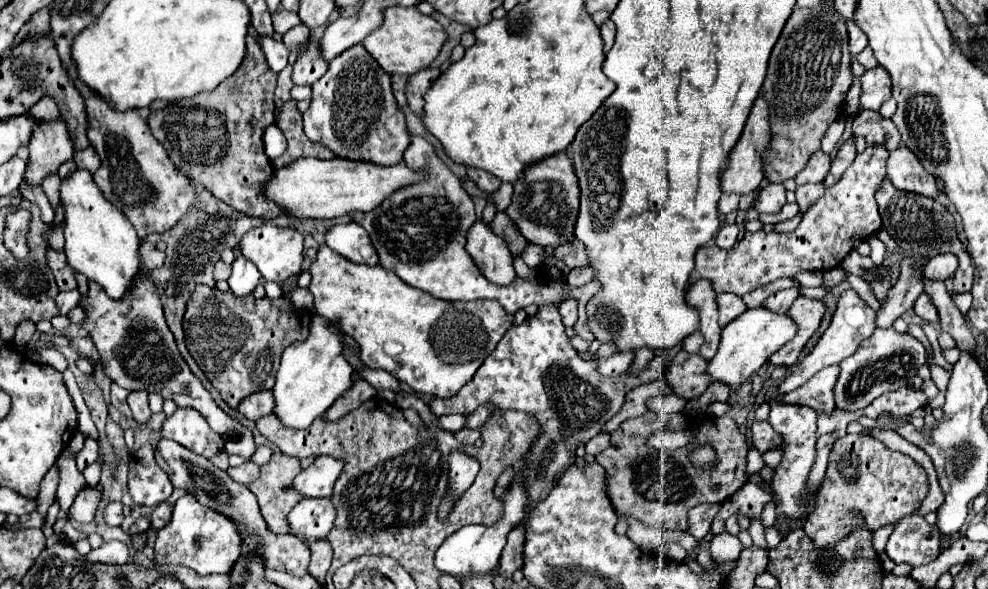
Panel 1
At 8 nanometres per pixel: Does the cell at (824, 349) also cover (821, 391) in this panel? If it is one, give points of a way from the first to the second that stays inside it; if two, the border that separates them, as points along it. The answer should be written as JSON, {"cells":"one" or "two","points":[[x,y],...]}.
{"cells":"two","points":[[783,395],[805,384],[807,380],[810,380],[823,368],[839,365]]}

